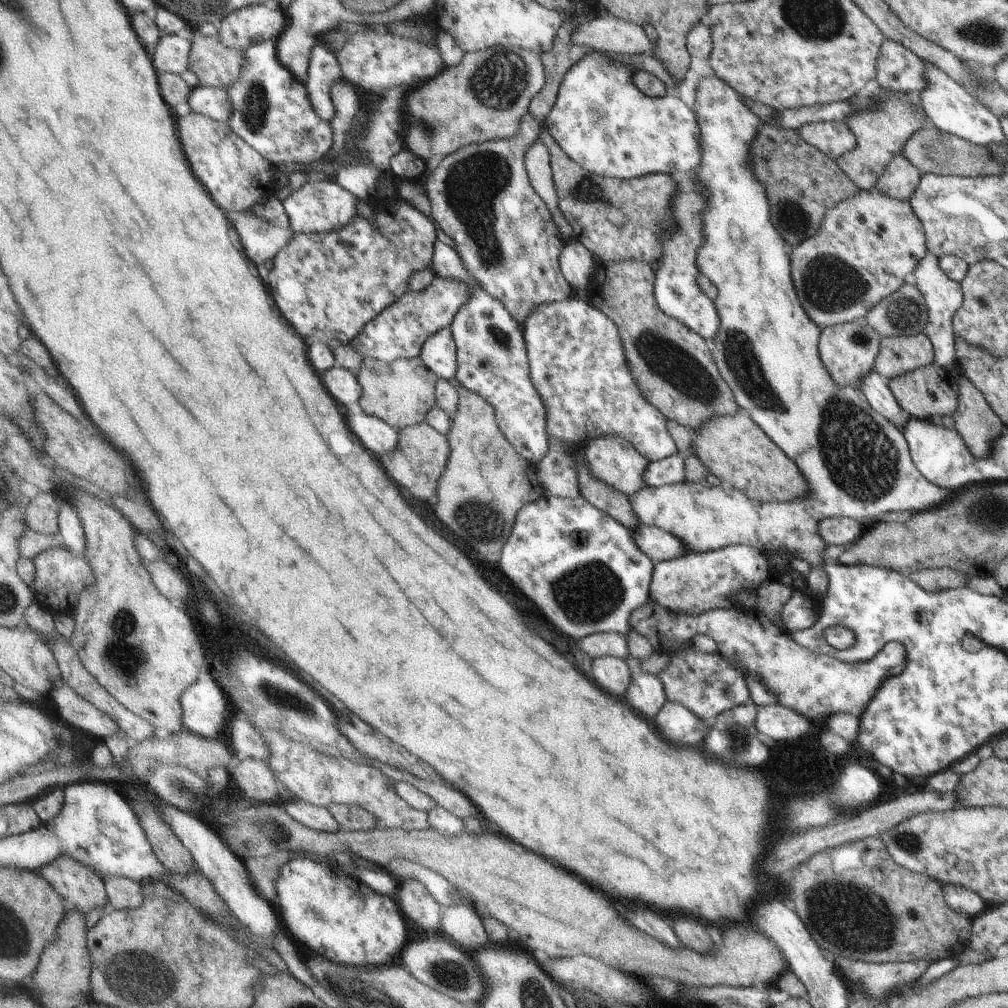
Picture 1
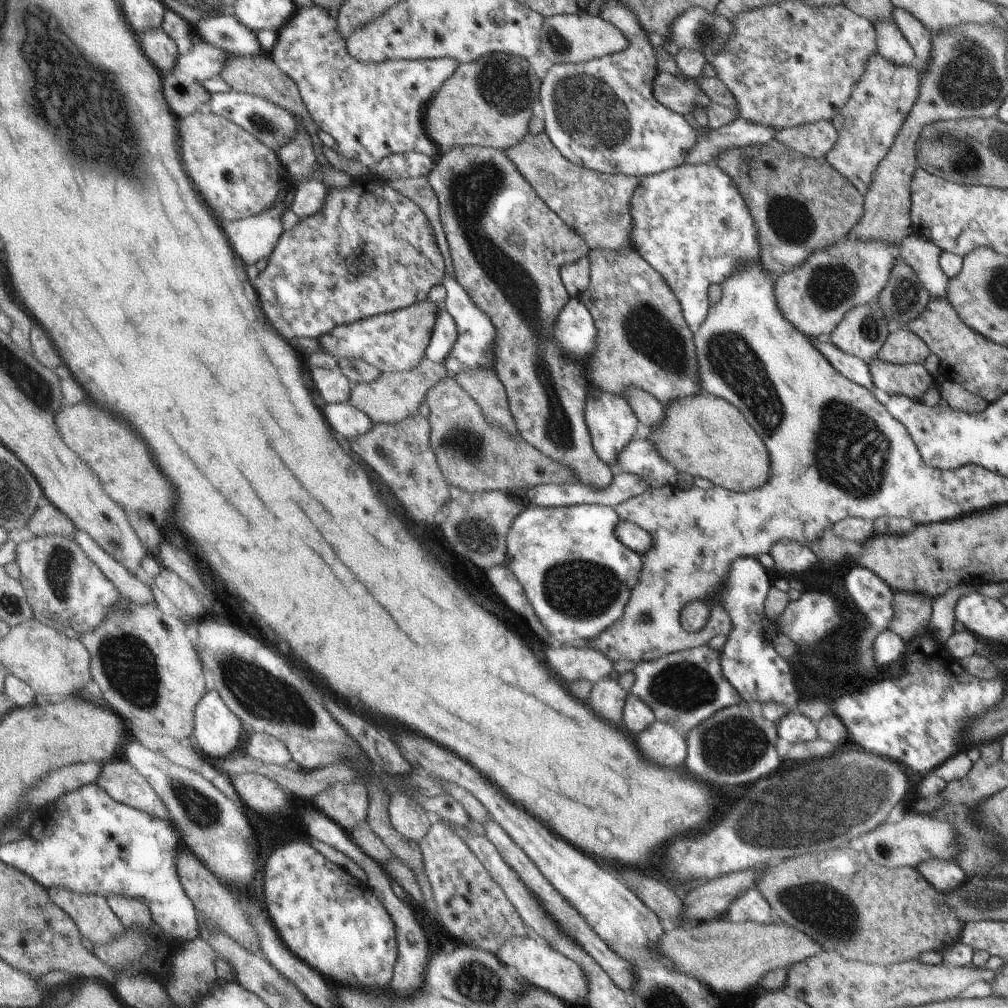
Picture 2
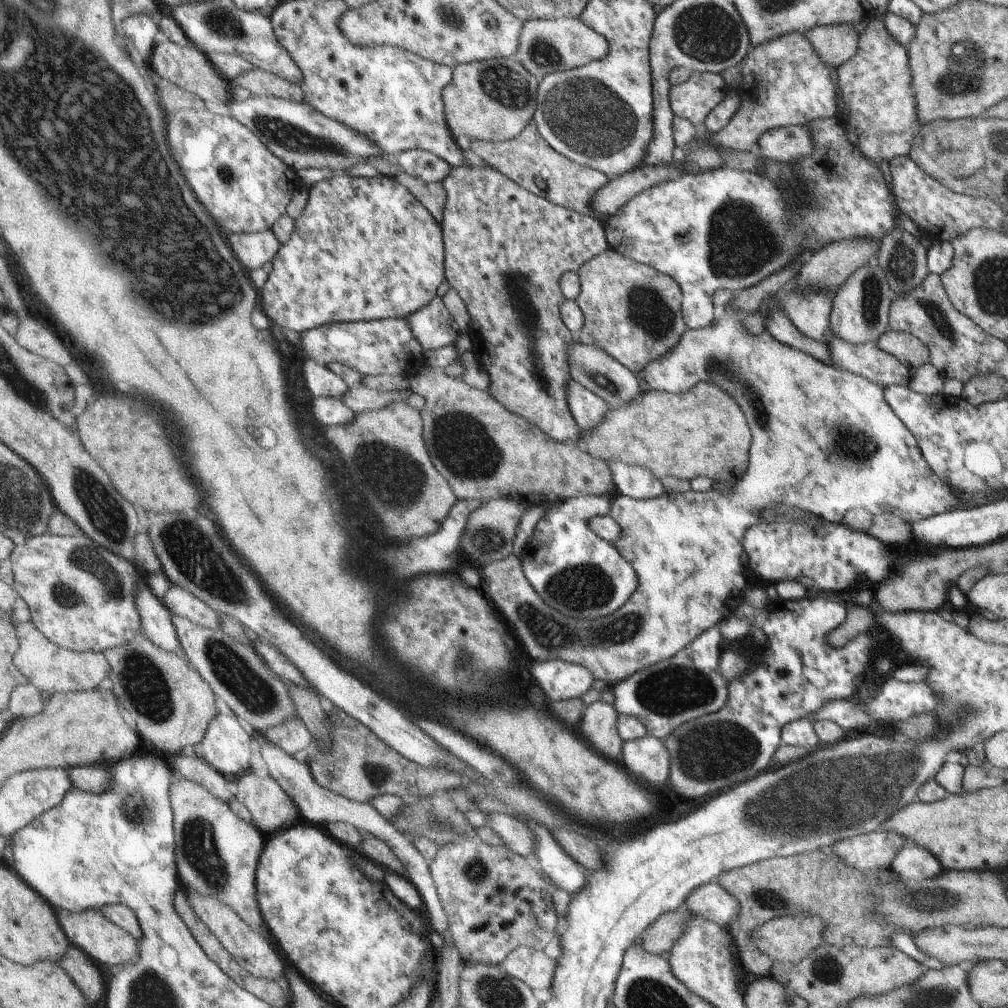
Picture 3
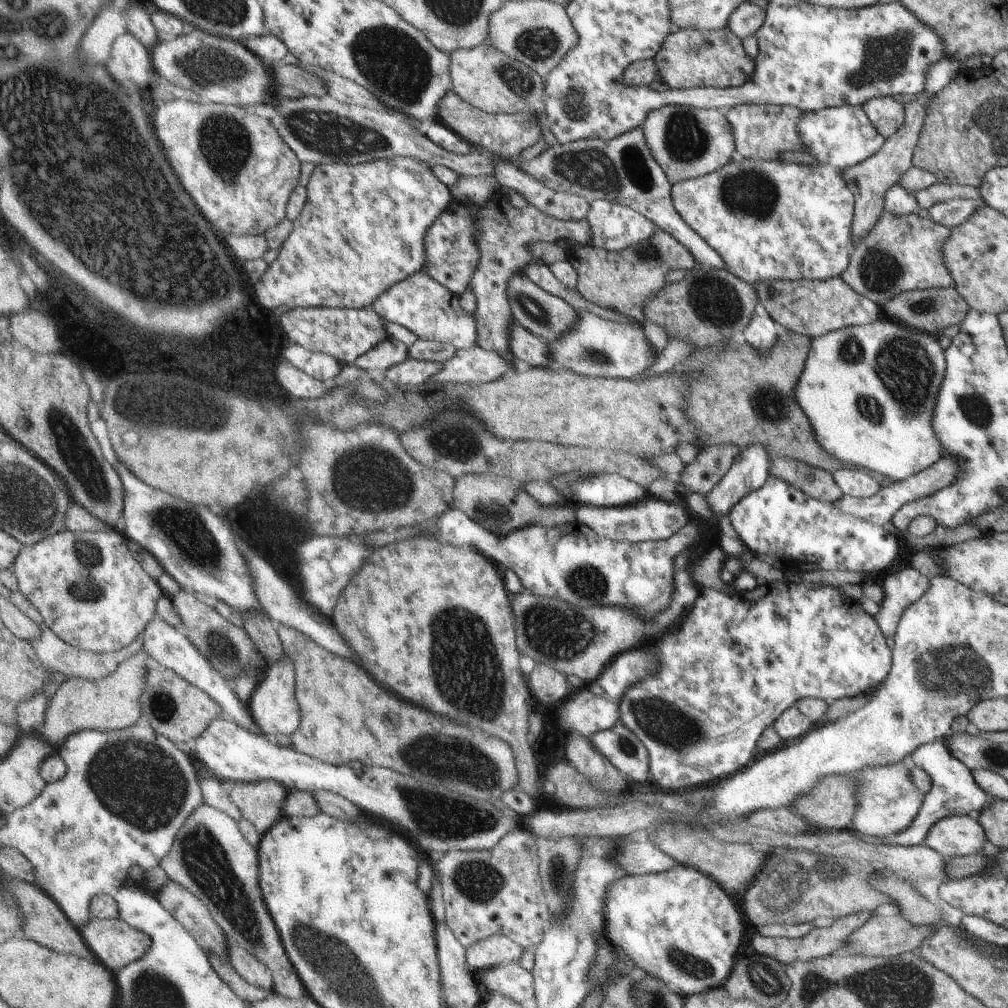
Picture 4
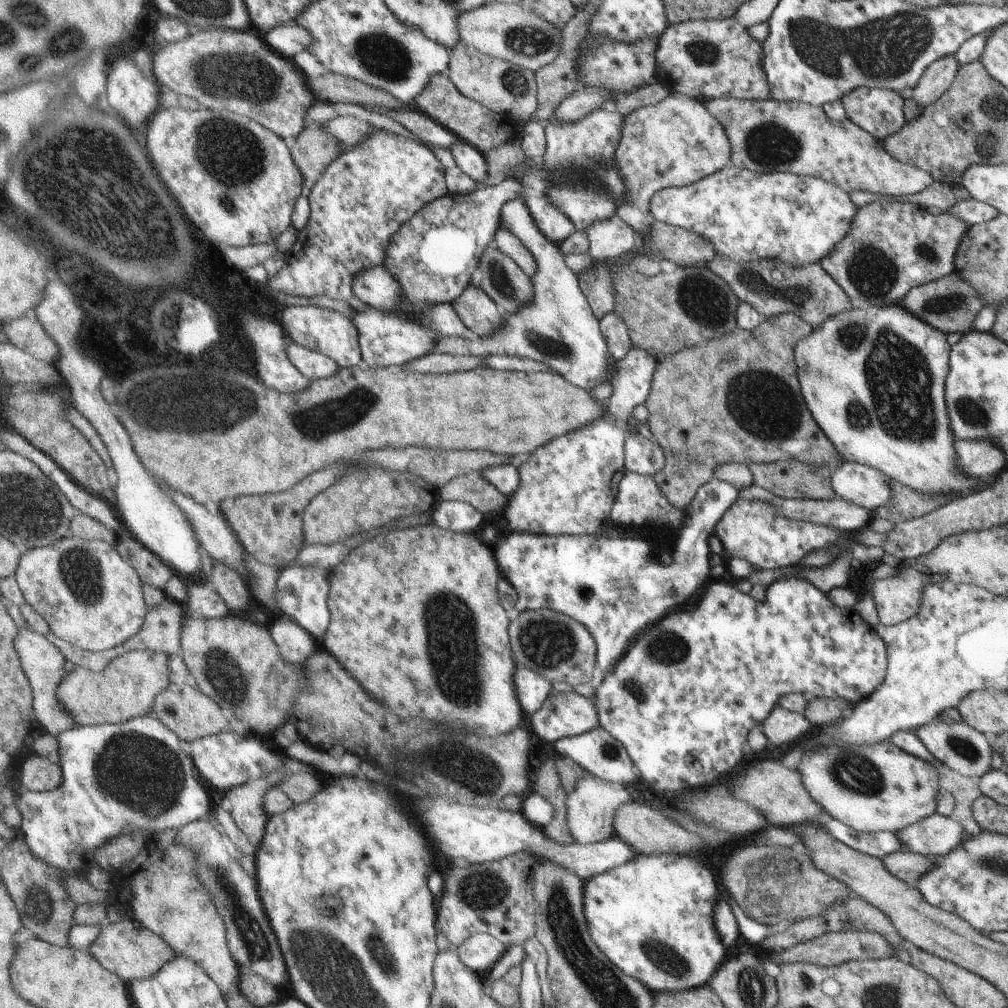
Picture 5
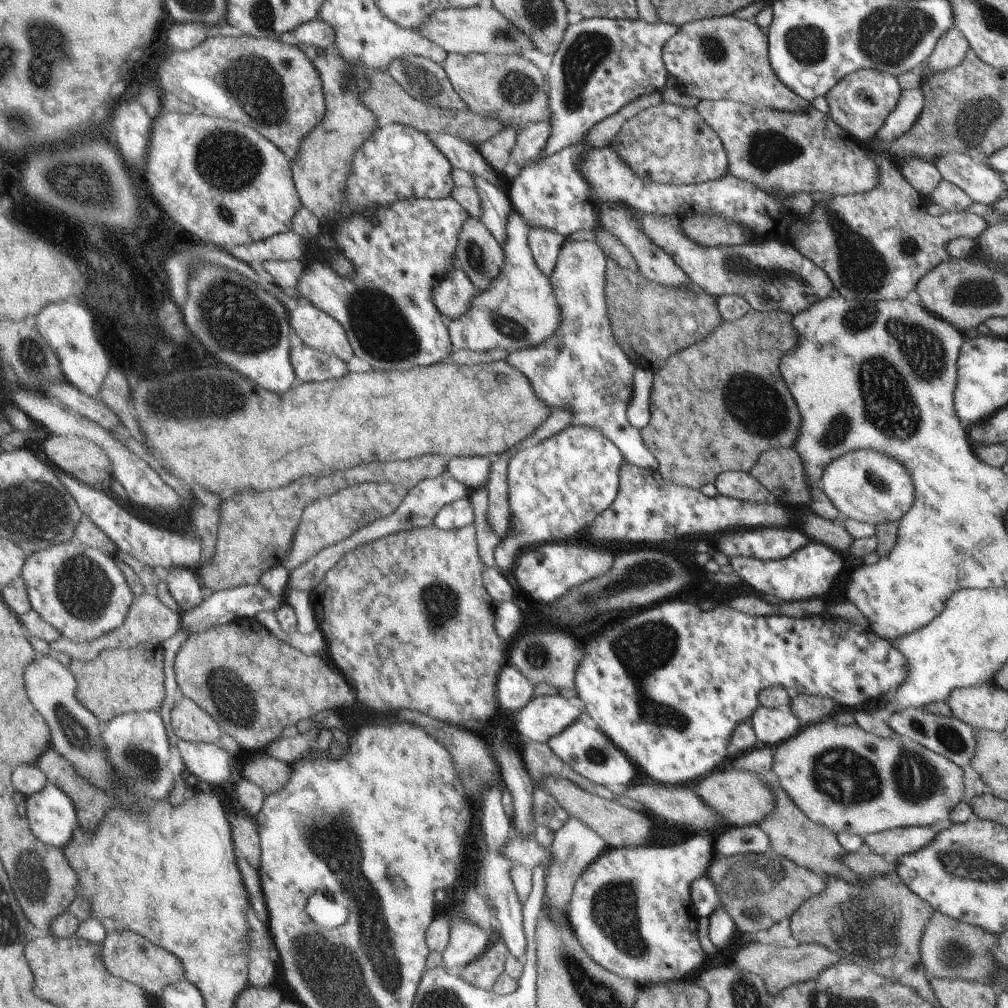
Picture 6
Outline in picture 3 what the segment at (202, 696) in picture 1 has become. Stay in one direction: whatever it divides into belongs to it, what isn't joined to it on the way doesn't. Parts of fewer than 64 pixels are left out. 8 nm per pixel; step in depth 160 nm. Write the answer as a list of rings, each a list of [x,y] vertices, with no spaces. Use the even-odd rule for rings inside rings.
[[[218,714],[205,738],[192,749],[220,774],[236,780],[251,768],[251,732],[235,714]]]

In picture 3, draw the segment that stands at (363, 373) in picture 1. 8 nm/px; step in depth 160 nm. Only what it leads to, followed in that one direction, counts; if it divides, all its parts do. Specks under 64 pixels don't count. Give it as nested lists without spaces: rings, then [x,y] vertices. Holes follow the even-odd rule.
[[[364,384],[349,387],[349,390],[341,397],[341,402],[351,408],[353,412],[368,411],[371,409],[378,409],[393,401],[406,402],[410,390],[402,391],[383,391],[381,389],[369,388]]]

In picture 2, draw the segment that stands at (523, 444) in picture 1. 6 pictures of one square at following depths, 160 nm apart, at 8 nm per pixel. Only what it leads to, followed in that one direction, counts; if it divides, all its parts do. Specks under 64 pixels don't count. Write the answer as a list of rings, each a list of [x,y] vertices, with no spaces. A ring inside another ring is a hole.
[[[455,272],[444,273],[440,283],[445,288],[444,307],[445,310],[452,316],[456,322],[458,333],[456,336],[456,344],[449,352],[447,359],[443,360],[443,366],[447,371],[453,374],[459,372],[475,372],[476,370],[485,370],[485,372],[495,373],[495,366],[493,366],[493,348],[497,344],[495,340],[496,326],[493,325],[491,318],[483,313],[483,310],[477,308],[477,304],[473,304],[473,298],[469,296],[469,292],[465,292],[465,288],[461,282],[455,277]]]

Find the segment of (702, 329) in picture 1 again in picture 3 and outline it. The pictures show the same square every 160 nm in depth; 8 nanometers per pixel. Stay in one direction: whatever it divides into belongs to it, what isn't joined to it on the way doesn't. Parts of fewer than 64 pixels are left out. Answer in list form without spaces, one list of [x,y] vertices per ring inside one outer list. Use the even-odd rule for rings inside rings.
[[[835,116],[817,117],[813,120],[809,119],[804,122],[804,128],[808,129],[808,134],[812,137],[812,151],[807,156],[803,155],[793,159],[790,164],[792,172],[798,177],[801,183],[801,186],[798,186],[798,188],[803,189],[798,193],[794,191],[792,186],[781,186],[778,180],[771,180],[765,175],[739,171],[730,169],[729,167],[717,168],[703,172],[703,174],[681,174],[667,181],[657,182],[655,185],[647,188],[647,190],[639,191],[639,194],[633,195],[633,198],[624,202],[613,214],[606,216],[605,220],[601,221],[609,249],[616,249],[616,251],[623,256],[629,257],[634,261],[640,261],[641,264],[652,266],[659,272],[667,273],[680,285],[681,292],[683,292],[680,300],[680,311],[687,330],[692,331],[693,329],[709,327],[714,322],[716,308],[711,305],[711,293],[717,287],[728,287],[731,288],[733,292],[739,292],[739,290],[745,287],[752,287],[756,285],[760,279],[765,278],[765,276],[769,276],[769,274],[775,271],[789,267],[800,255],[801,262],[803,262],[807,254],[813,254],[829,243],[852,241],[853,239],[866,239],[869,242],[879,241],[883,235],[887,234],[889,231],[893,231],[895,228],[901,228],[909,234],[927,240],[927,236],[925,236],[922,232],[922,228],[918,224],[915,224],[903,211],[896,211],[898,206],[896,205],[894,194],[889,186],[887,186],[887,182],[883,179],[879,167],[867,155],[864,155],[864,152],[859,147],[853,146],[853,144],[848,141],[853,139],[848,138],[849,136],[846,135],[845,130],[835,120]]]

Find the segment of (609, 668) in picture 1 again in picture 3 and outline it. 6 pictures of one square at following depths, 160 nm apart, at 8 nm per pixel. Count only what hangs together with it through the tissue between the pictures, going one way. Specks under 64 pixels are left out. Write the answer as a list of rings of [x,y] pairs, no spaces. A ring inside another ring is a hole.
[[[597,701],[589,704],[579,720],[579,734],[581,738],[603,756],[619,762],[621,740],[617,740],[615,721],[618,714],[614,711],[613,704]]]

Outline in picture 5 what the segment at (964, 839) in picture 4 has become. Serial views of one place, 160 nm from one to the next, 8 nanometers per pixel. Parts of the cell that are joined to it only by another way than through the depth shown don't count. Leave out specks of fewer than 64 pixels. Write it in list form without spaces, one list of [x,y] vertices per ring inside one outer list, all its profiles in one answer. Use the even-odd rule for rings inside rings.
[[[939,813],[895,834],[903,850],[930,858],[941,857],[965,837],[959,822]]]

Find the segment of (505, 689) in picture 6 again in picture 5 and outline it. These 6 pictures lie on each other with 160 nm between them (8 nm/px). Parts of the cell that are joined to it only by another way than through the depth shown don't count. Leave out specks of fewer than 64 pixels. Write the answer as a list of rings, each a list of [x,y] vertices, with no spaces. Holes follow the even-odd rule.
[[[517,667],[512,681],[517,704],[520,705],[525,716],[536,711],[544,702],[547,693],[551,692],[550,682],[543,680],[536,672],[527,667]]]

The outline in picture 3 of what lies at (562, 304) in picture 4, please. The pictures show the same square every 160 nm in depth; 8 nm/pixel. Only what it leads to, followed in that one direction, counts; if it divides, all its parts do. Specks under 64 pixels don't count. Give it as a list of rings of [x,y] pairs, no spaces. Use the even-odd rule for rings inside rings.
[[[573,336],[573,340],[568,342],[564,357],[571,381],[581,383],[583,388],[589,389],[595,396],[600,397],[609,405],[612,404],[613,407],[627,402],[641,392],[630,370],[595,345],[586,345]]]

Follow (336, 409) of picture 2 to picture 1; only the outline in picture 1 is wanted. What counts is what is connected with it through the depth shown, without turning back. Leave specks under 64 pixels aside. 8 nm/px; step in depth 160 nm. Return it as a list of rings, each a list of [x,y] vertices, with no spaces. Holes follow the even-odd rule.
[[[349,408],[349,426],[373,454],[383,454],[394,448],[397,442],[396,429],[378,418],[363,414],[359,408]]]

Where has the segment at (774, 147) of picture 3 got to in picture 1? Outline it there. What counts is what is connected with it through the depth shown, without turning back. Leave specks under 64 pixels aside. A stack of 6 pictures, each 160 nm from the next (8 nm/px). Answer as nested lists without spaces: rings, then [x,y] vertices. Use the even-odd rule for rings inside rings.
[[[819,121],[807,123],[796,133],[817,151],[835,160],[848,153],[855,144],[854,136],[843,121]]]

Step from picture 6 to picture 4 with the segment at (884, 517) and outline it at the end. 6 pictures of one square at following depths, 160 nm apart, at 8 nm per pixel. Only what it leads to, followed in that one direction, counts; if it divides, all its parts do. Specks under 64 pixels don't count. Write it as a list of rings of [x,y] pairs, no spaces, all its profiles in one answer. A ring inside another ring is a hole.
[[[854,468],[836,470],[831,475],[843,495],[856,499],[868,499],[880,490],[880,485],[871,476]]]

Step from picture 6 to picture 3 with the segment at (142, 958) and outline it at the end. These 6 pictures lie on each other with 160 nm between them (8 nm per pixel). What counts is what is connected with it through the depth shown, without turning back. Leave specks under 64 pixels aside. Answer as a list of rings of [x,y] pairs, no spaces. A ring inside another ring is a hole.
[[[59,909],[57,913],[71,944],[83,949],[102,967],[119,967],[134,963],[138,959],[138,940],[127,929],[110,921],[98,909],[89,909],[79,914]]]

